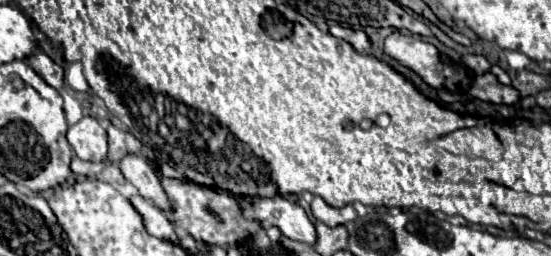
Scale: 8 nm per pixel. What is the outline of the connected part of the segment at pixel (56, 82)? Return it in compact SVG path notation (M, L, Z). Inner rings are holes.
M34 52L32 56L28 56L26 62L28 62L28 64L34 68L34 72L36 72L44 82L48 82L52 88L60 90L60 88L64 86L64 70L62 70L58 64L54 64L44 52Z

